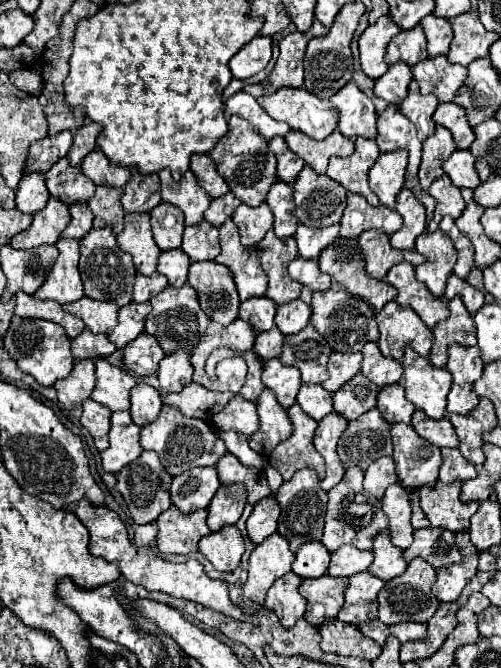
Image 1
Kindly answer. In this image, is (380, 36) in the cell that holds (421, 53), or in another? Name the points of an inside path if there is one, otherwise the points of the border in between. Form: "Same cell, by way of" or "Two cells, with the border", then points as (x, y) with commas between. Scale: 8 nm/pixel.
Two cells, with the border (389, 66), (389, 63), (385, 60), (388, 43), (390, 43), (390, 41), (396, 35), (398, 35), (398, 33), (400, 33), (401, 30)

